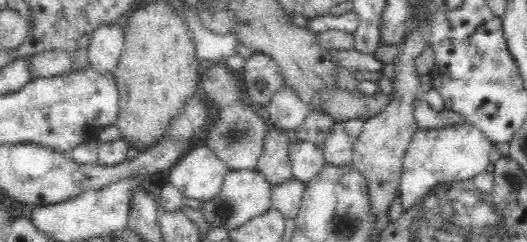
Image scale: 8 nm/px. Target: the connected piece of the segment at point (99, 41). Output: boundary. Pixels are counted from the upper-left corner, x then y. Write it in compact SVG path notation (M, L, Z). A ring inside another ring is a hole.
M103 24L91 34L88 60L99 75L114 72L124 48L124 32L117 24Z

